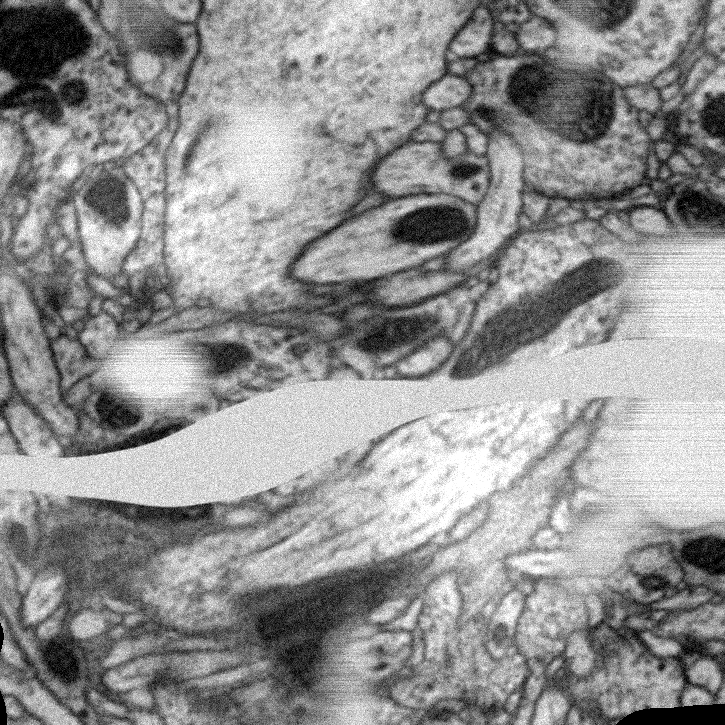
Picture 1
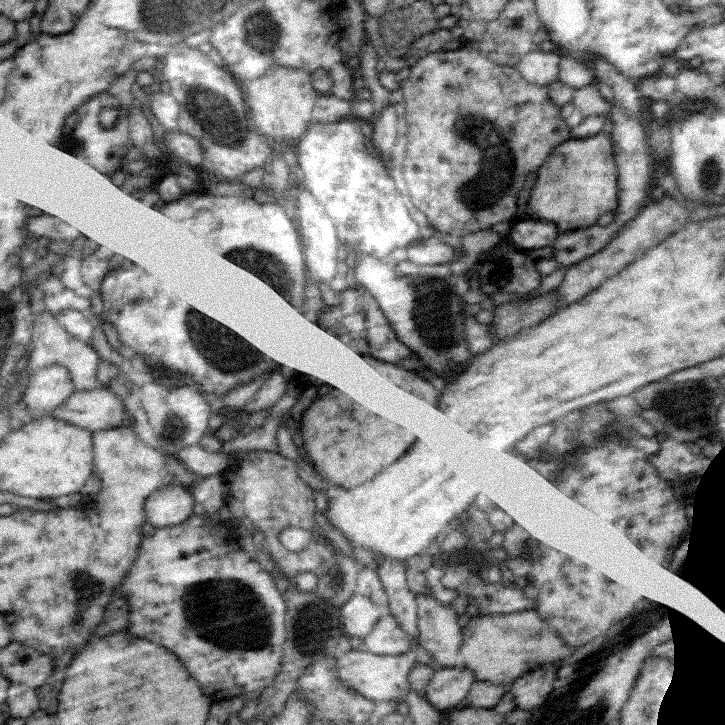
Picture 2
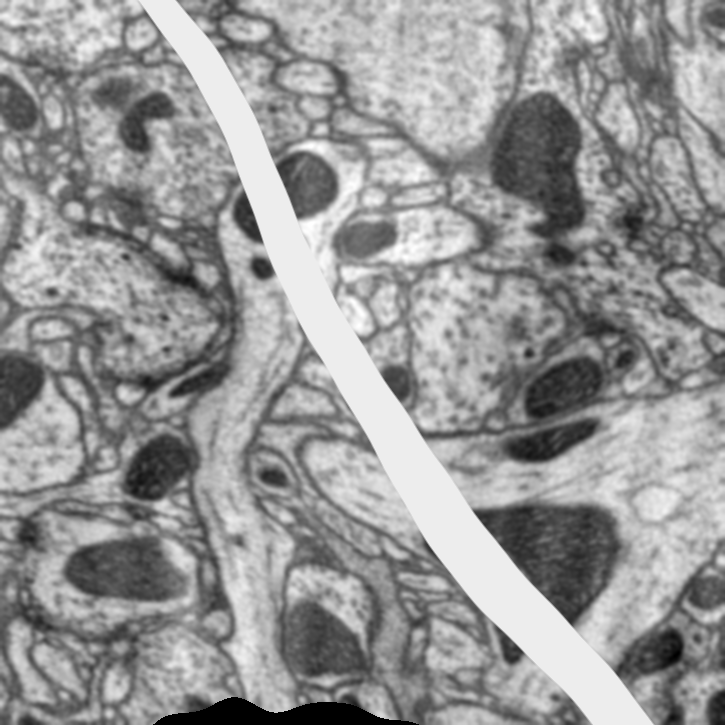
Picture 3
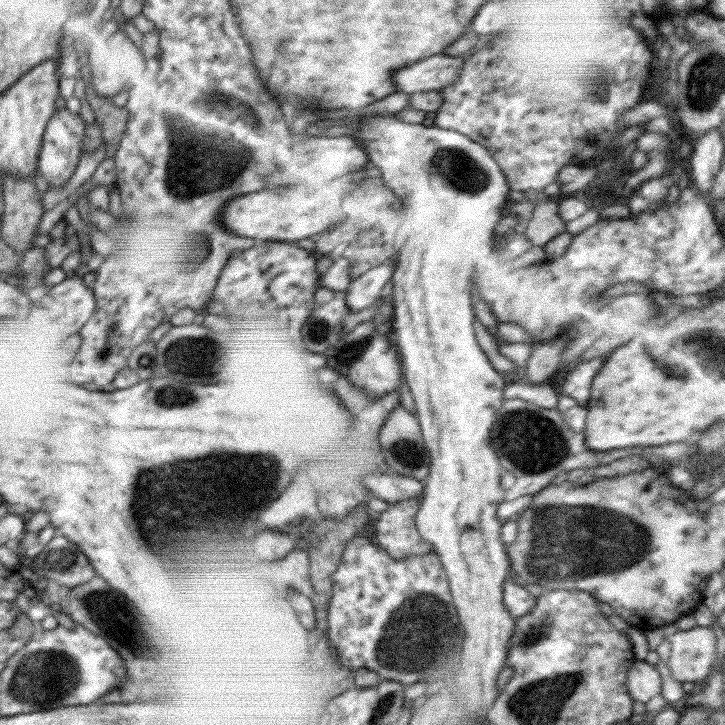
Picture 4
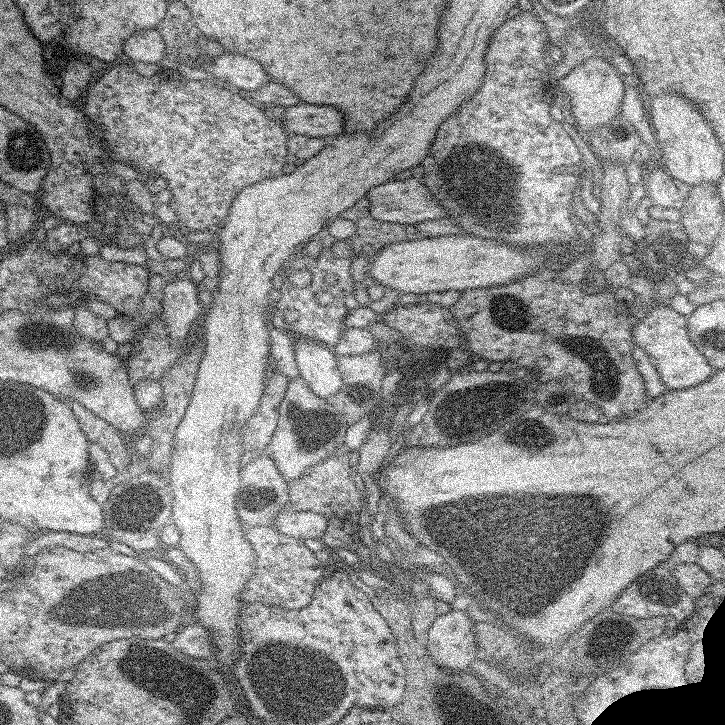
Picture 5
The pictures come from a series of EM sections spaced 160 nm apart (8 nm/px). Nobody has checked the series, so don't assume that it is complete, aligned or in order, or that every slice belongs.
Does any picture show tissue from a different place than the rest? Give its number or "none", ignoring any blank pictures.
2

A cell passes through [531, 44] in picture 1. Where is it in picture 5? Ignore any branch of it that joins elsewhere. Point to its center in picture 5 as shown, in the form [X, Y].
[151, 48]

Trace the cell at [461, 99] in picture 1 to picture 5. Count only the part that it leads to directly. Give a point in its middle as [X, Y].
[305, 120]

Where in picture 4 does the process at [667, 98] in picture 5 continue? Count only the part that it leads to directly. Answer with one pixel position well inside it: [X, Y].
[21, 117]

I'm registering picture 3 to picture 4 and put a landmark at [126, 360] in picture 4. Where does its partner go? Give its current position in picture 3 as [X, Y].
[636, 362]

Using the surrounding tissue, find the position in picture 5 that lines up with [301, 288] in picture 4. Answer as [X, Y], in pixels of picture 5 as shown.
[385, 349]

